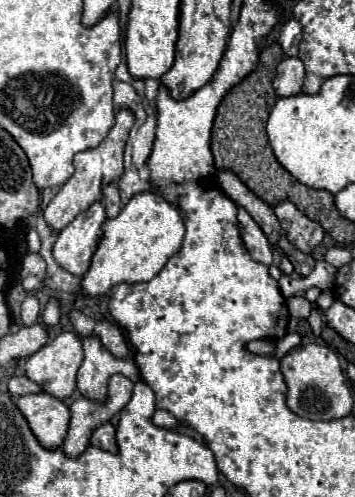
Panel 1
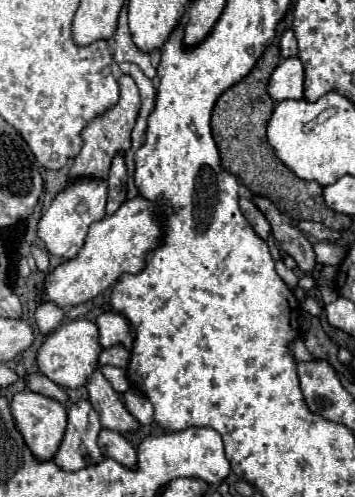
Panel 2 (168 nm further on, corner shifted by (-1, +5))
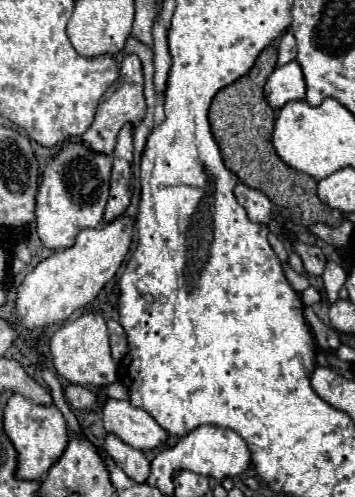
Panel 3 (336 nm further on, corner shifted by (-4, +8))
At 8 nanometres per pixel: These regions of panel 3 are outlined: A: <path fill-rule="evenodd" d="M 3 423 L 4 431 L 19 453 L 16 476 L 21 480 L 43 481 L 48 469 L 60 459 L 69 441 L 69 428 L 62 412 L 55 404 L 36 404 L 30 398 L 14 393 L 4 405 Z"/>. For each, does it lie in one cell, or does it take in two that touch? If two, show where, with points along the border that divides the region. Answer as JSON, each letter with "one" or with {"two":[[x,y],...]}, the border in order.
{"A":"one"}

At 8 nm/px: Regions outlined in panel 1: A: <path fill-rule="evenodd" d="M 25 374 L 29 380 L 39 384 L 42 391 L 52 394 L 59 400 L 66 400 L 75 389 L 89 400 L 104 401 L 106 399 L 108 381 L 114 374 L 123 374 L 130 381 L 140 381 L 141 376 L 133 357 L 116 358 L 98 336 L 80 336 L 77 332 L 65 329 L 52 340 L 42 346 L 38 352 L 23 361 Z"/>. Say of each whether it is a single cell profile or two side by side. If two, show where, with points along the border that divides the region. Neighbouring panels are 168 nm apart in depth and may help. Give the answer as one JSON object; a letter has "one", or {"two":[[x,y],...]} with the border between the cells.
{"A":{"two":[[80,336],[83,358],[76,372],[75,381],[77,388]]}}

